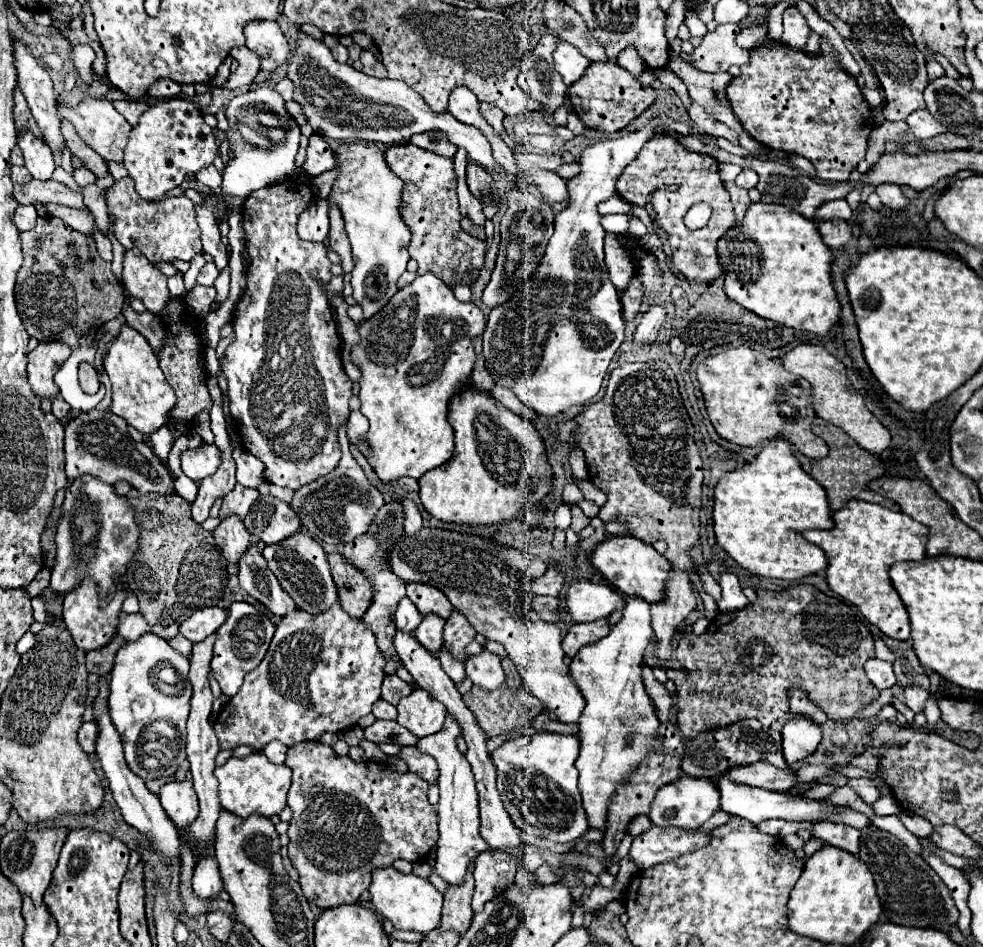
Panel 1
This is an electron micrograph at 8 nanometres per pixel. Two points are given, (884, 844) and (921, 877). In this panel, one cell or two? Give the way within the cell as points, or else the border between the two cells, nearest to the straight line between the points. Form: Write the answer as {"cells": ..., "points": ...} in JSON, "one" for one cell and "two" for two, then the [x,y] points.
{"cells":"one","points":[[899,867]]}

